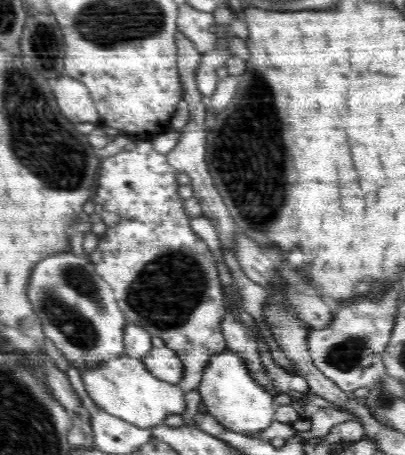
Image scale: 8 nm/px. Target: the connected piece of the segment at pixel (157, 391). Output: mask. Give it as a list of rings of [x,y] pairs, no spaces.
[[[126,354],[119,359],[104,362],[95,370],[82,372],[81,375],[84,390],[98,407],[134,426],[154,431],[155,427],[163,426],[170,414],[181,415],[186,411],[185,392],[178,383],[160,381],[148,371],[141,360]]]

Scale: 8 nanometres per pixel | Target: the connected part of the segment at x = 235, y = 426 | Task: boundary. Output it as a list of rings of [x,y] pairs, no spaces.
[[[229,348],[220,350],[204,367],[198,392],[208,413],[229,431],[244,436],[254,436],[266,430],[275,420],[274,416],[278,407],[274,404],[274,396],[249,375],[245,363]]]

